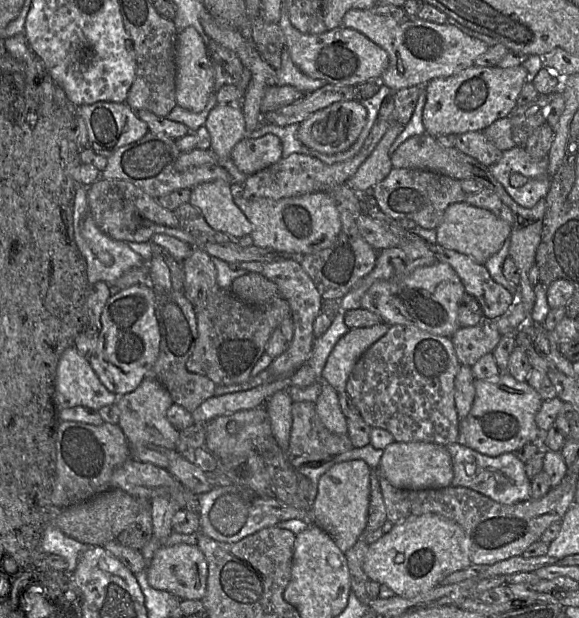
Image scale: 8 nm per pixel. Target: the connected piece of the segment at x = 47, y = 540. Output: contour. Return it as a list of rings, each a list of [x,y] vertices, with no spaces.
[[[55,520],[47,524],[43,540],[42,549],[48,554],[62,556],[67,562],[66,573],[72,574],[78,564],[80,556],[92,546],[87,546],[66,536],[57,526]]]

